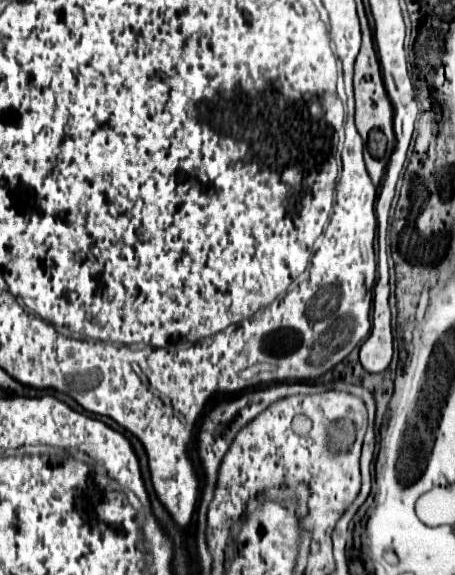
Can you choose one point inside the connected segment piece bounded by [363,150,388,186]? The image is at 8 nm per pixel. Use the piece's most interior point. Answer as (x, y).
(376, 168)

